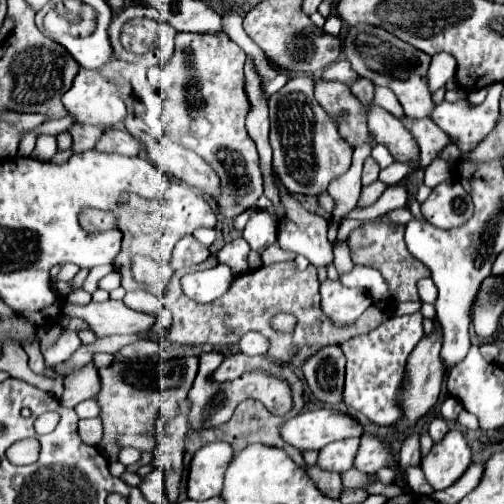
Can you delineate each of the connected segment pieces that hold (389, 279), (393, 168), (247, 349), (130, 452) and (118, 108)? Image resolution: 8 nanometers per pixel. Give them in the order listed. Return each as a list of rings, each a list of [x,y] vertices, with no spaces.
[[[369,224],[369,226],[357,228],[349,234],[349,248],[351,248],[353,262],[373,266],[375,270],[379,270],[385,276],[385,282],[389,286],[389,294],[393,300],[417,302],[419,294],[417,294],[415,284],[417,284],[417,280],[429,276],[429,270],[423,264],[419,264],[419,260],[415,260],[415,256],[411,256],[407,252],[403,232],[405,232],[405,228],[401,224]]]
[[[391,164],[389,168],[383,168],[379,172],[379,180],[385,184],[385,186],[393,186],[397,182],[401,182],[401,178],[405,178],[405,172],[409,172],[407,164]]]
[[[247,332],[239,340],[239,352],[247,356],[267,354],[267,350],[269,350],[269,340],[261,332]]]
[[[121,448],[121,452],[119,452],[119,462],[125,466],[135,464],[139,458],[141,458],[141,452],[135,448]]]
[[[81,68],[73,86],[63,94],[63,104],[77,122],[115,126],[127,118],[127,106],[117,88],[99,70]]]

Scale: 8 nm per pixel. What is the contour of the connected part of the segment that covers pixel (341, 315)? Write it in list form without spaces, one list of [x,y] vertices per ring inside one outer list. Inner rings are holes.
[[[331,278],[321,282],[321,308],[339,326],[355,322],[371,304],[371,296],[359,288],[335,284]]]

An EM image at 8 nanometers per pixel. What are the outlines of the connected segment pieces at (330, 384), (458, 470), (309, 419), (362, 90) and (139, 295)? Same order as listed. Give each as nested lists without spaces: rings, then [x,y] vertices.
[[[337,344],[325,346],[303,364],[305,380],[317,400],[327,404],[339,404],[343,392],[345,356]]]
[[[451,430],[433,450],[421,460],[421,470],[435,492],[455,484],[469,464],[473,462],[473,452],[459,430]]]
[[[333,408],[301,412],[299,416],[287,420],[281,428],[283,440],[299,450],[321,450],[329,442],[359,438],[361,434],[363,426],[355,418],[335,412]]]
[[[357,78],[357,82],[351,86],[351,90],[353,90],[353,94],[363,102],[363,104],[371,104],[371,100],[373,100],[373,84],[369,82],[369,80],[363,80],[363,78]]]
[[[141,288],[127,292],[123,302],[129,308],[133,308],[137,312],[147,312],[147,314],[155,314],[161,308],[161,300],[157,296],[153,296],[153,294],[145,294],[145,290],[141,290]]]

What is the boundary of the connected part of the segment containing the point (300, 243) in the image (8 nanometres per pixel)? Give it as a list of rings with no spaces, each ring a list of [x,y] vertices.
[[[303,208],[303,216],[283,216],[277,226],[277,244],[283,250],[303,254],[313,266],[327,266],[333,260],[331,244],[327,242],[329,224]]]

